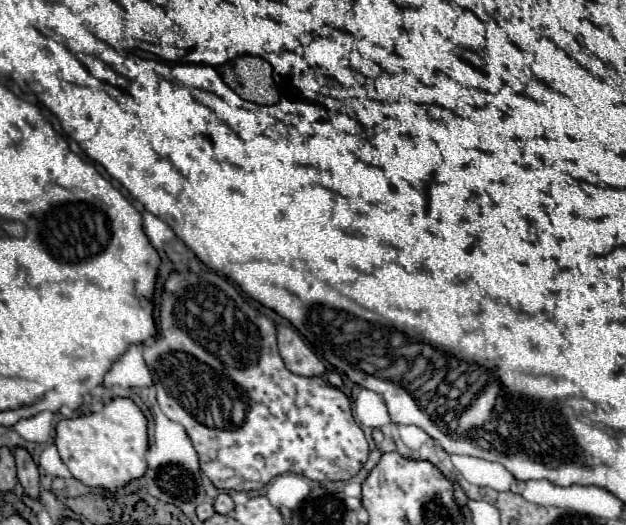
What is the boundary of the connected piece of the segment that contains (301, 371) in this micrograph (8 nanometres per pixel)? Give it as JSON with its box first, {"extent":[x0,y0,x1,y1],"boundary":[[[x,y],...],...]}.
{"extent":[278,326,324,376],"boundary":[[[278,326],[278,348],[286,368],[298,376],[322,376],[324,364],[304,344],[300,332],[294,326]]]}

